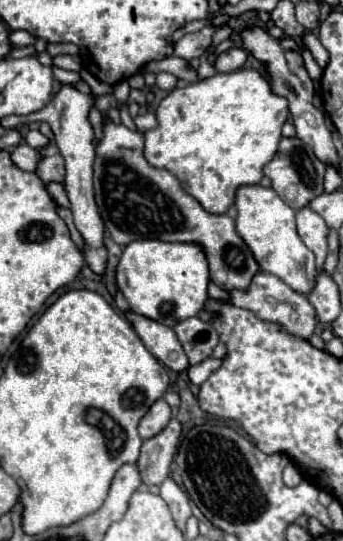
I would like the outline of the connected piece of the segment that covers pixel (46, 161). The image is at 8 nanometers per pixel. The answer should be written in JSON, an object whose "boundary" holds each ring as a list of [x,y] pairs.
{"boundary":[[[42,124],[40,126],[40,132],[50,140],[48,146],[44,150],[38,150],[40,152],[40,162],[38,162],[38,168],[36,168],[36,174],[38,178],[44,182],[44,184],[50,184],[50,182],[58,182],[58,184],[64,184],[64,158],[60,154],[60,150],[56,148],[56,140],[54,140],[54,134],[50,130],[48,124]]]}

